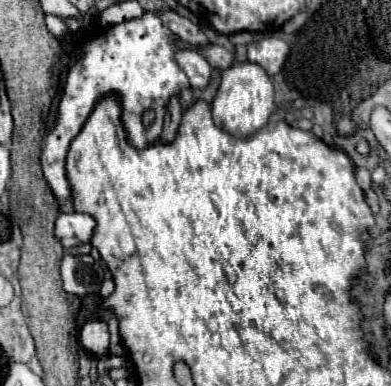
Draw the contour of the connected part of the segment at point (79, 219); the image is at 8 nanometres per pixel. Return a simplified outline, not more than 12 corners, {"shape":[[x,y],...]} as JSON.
{"shape":[[61,213],[55,237],[65,249],[89,243],[95,221]]}

